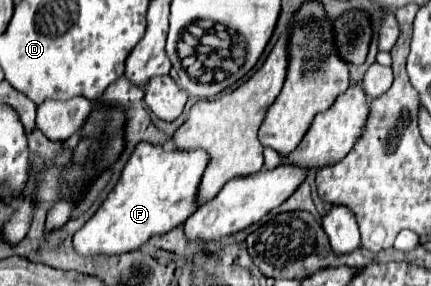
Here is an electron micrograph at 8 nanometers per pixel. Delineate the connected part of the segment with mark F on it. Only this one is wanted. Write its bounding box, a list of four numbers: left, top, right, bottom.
[73,143,209,255]

